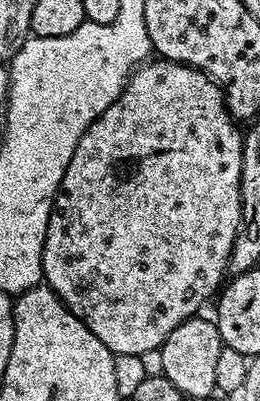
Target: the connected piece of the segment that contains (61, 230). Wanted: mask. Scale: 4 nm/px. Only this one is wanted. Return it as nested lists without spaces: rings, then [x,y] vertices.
[[[151,58],[139,65],[130,78],[127,79],[123,92],[109,106],[109,110],[105,110],[105,114],[101,114],[94,120],[85,130],[85,134],[81,138],[81,142],[77,142],[77,150],[73,150],[73,158],[69,162],[69,166],[65,170],[65,178],[61,178],[61,186],[59,192],[55,196],[55,204],[51,208],[51,221],[47,227],[45,234],[45,246],[43,247],[43,280],[46,287],[51,288],[59,295],[63,305],[70,310],[74,316],[81,318],[85,322],[85,326],[89,326],[89,330],[93,330],[93,334],[97,334],[97,338],[101,338],[101,342],[105,342],[105,346],[110,352],[119,355],[137,355],[145,354],[145,350],[159,350],[162,348],[165,338],[169,338],[169,334],[173,334],[173,330],[177,330],[177,326],[181,326],[181,322],[185,322],[190,316],[196,315],[200,311],[199,308],[207,299],[214,297],[220,291],[221,285],[224,283],[225,277],[228,275],[227,264],[231,260],[231,251],[233,250],[233,242],[237,238],[239,229],[243,222],[243,203],[241,202],[241,166],[243,165],[243,137],[244,133],[239,132],[240,125],[234,116],[227,111],[227,104],[223,101],[223,91],[211,81],[210,76],[206,76],[201,70],[190,68],[187,64],[178,64],[172,60],[162,58]]]

